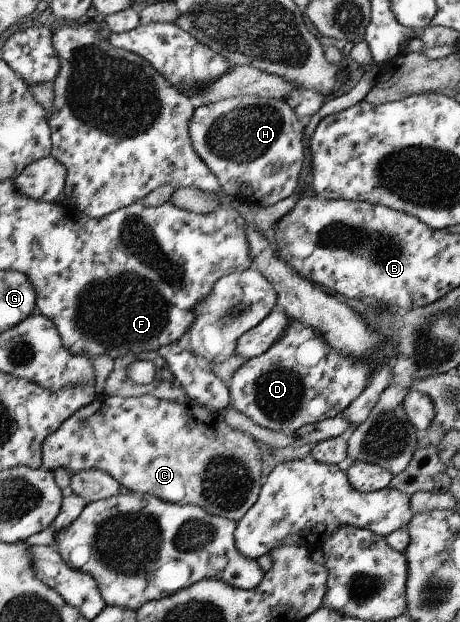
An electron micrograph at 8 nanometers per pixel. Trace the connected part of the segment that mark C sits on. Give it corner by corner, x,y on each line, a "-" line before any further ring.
102,394
99,396
99,400
96,404
78,409
68,420
66,420
60,428
49,434
46,441
41,446
42,460
41,467
46,470
55,471
57,468
63,468
67,470
71,476
76,473
88,470
98,469
99,471
108,473
112,478
115,478
122,486
122,488
132,491
134,493
148,493
166,502
182,503
183,505
198,505
204,510
207,510
211,515
221,516
234,522
238,522
251,506
257,501
261,484
260,478
262,468
262,453
260,444
256,442
251,436
230,428
225,423
223,413
214,413
209,411
206,407
199,405
196,401
188,398
186,403
170,402
156,398
152,395
142,395
138,397
122,398
117,396
110,396

